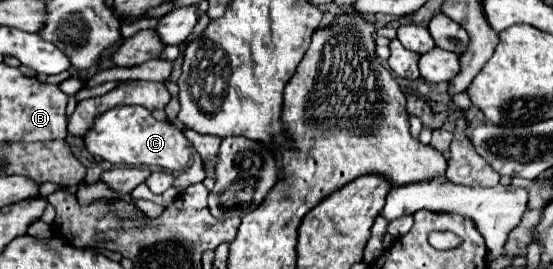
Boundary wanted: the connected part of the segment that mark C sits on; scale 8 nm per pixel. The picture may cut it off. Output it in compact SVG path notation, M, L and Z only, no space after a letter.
M122 106L98 116L94 128L84 136L90 154L102 156L114 166L158 166L166 170L184 170L190 160L190 142L172 122L158 122L150 110Z

